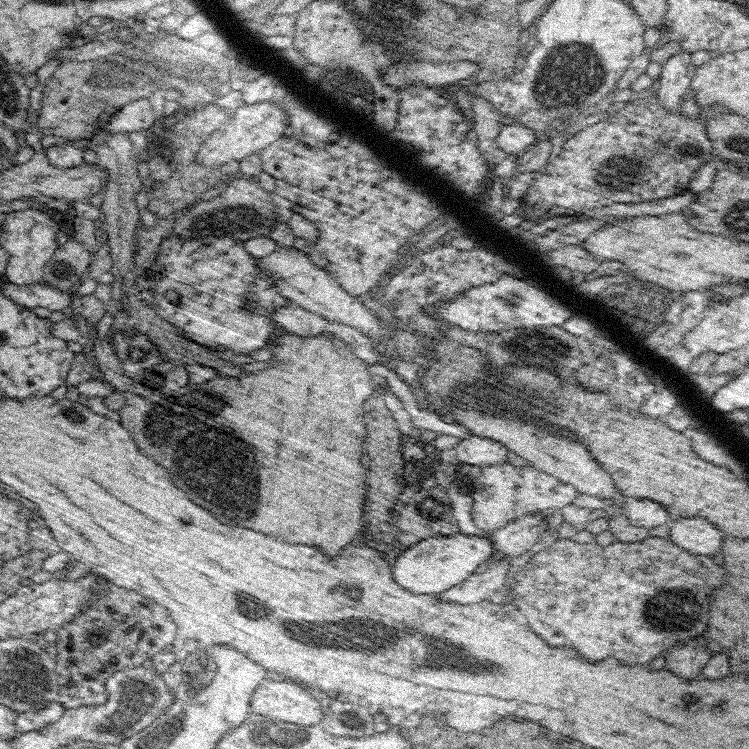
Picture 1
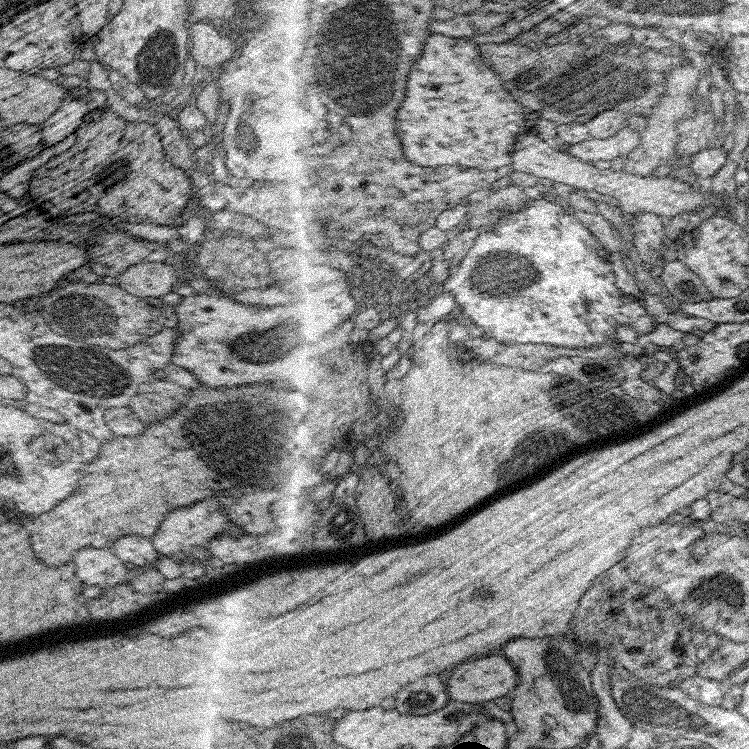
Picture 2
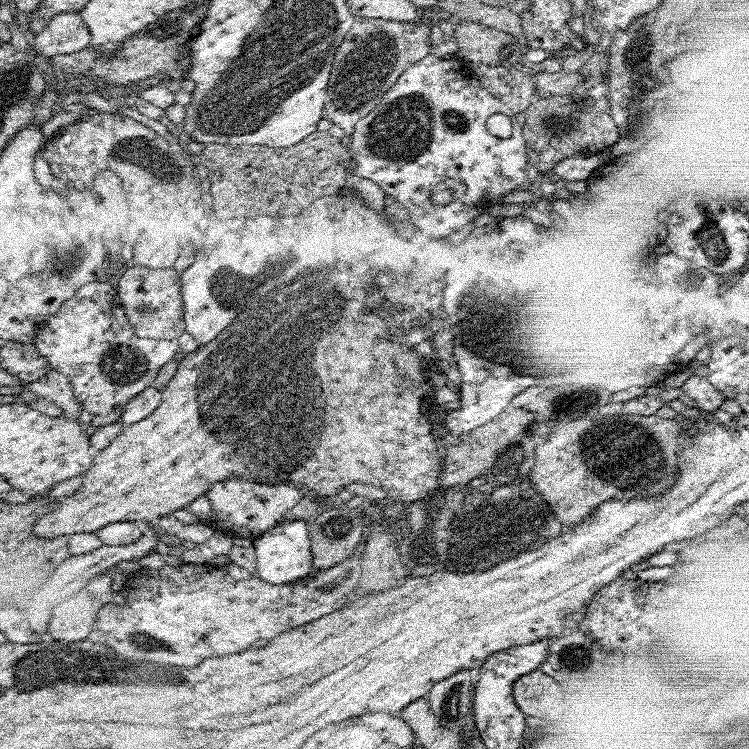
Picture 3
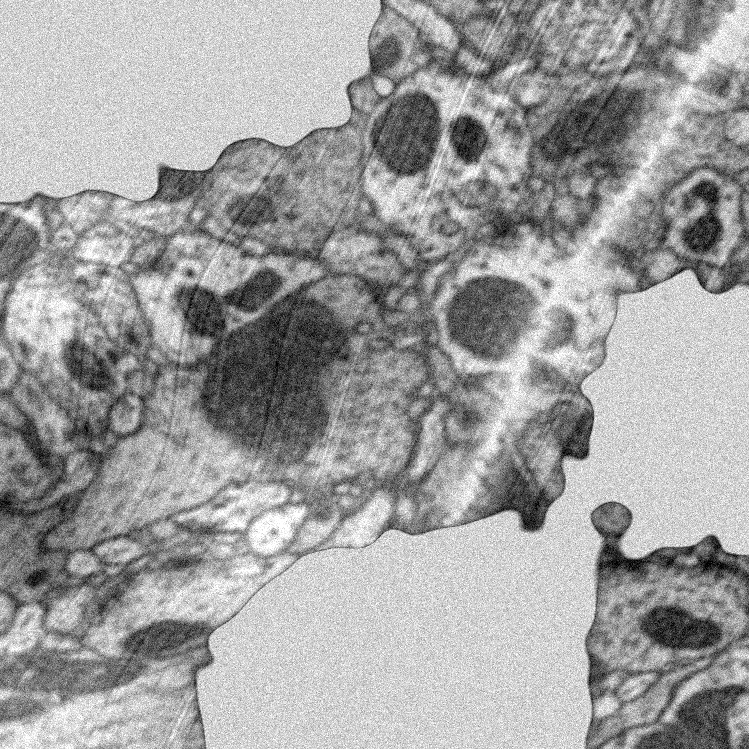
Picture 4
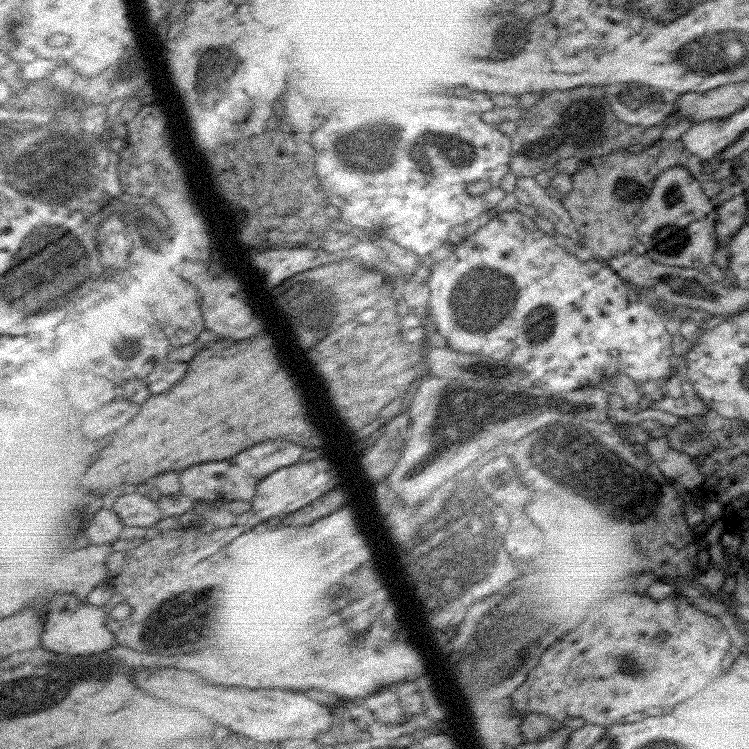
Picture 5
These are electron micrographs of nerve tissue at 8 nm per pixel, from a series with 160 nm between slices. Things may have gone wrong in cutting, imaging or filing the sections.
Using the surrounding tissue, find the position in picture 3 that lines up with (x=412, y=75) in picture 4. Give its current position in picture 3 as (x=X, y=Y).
(x=398, y=81)

